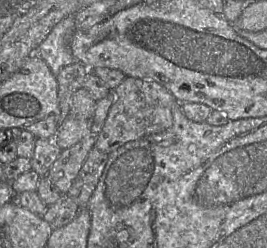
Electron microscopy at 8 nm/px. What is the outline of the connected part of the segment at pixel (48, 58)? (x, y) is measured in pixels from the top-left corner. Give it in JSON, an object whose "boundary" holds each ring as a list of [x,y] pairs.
{"boundary":[[[67,16],[53,27],[37,49],[37,54],[55,75],[64,67],[76,62],[70,48],[75,31],[75,17]]]}

